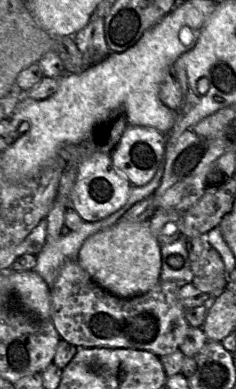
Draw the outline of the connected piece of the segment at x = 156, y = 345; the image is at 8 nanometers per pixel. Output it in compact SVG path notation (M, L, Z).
M67 260L49 288L51 321L60 339L75 347L141 350L161 358L179 349L190 328L178 300L180 283L174 281L160 281L149 292L124 299L93 282L77 260Z

